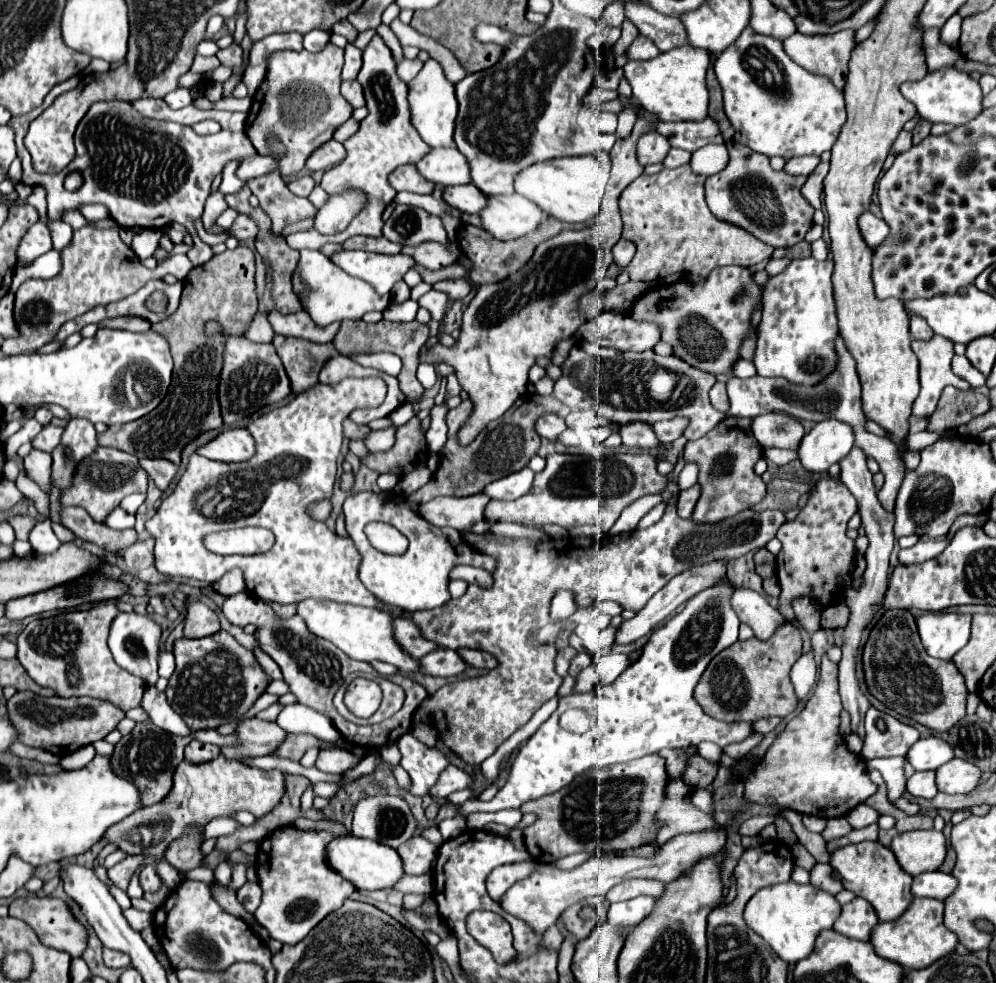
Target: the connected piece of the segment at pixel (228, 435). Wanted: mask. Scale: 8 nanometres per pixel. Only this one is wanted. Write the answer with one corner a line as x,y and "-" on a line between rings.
230,428
200,446
196,454
220,462
246,462
254,456
254,440
246,428

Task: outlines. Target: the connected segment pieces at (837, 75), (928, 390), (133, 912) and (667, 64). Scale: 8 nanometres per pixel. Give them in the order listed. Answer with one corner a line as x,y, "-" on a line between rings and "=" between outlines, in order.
840,30
832,36
808,36
794,32
784,42
786,54
808,72
828,76
838,90
846,84
848,60
854,44
854,30
=
934,336
930,342
914,340
912,350
920,362
920,386
922,386
912,408
914,416
930,416
936,410
940,392
946,386
956,386
960,390
970,388
950,368
954,356
950,340
942,336
=
128,908
128,910
124,910
124,918
126,918
128,924
132,924
132,928
136,928
136,930
142,930
142,928
152,926
152,914
150,914
150,912
140,912
140,910
136,910
136,908
=
680,46
672,48
652,60
630,60
624,64
624,78
632,86
634,100
640,102
644,110
654,114
662,122
674,122
674,120
702,120
708,114
708,90
706,90
706,70
710,64
708,52
692,46

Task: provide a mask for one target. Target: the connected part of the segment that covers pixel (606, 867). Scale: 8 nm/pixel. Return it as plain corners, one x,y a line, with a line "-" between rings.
704,830
704,832
692,832
692,834
680,834
668,840
666,844
658,846
654,856
642,858
642,856
622,856
622,858
604,858
596,856
586,860
584,864
572,868
572,870
558,870
548,864
540,866
538,872
532,876
518,880
508,888
508,892
500,898
500,904
508,914
524,920
536,934
544,934
558,916
570,908
572,904
590,898
590,896
606,896
606,892
630,878
646,878
646,880
662,880
672,882
676,876
680,876
686,868
694,866
698,860
716,854
726,844
726,830

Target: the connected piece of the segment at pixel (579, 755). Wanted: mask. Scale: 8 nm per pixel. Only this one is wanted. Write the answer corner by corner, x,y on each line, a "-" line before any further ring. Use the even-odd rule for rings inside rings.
722,578
712,588
698,592
686,602
682,612
652,630
638,662
628,666
612,684
586,694
560,698
554,714
512,758
508,782
500,788
500,792
490,802
462,802
456,812
460,812
460,816
468,816
472,812
520,808
524,802
552,794
570,784
574,776
594,768
630,762
656,754
662,748
688,748
704,740
724,748
748,738
752,734
748,722
730,724
716,720
704,714
694,698
694,688
710,660
738,640
740,620
730,604
732,592
734,586
728,578
-
570,708
584,708
594,714
594,724
586,734
572,734
560,728
558,718

